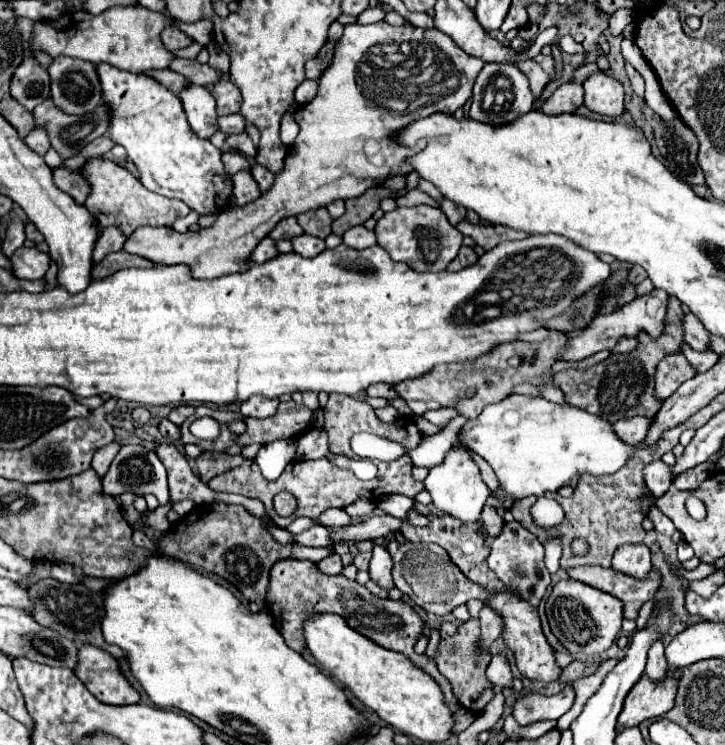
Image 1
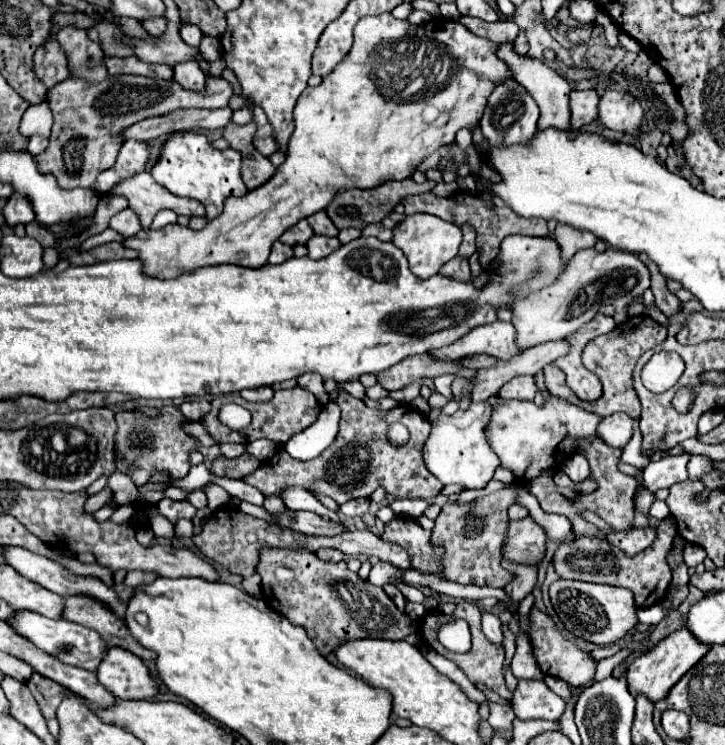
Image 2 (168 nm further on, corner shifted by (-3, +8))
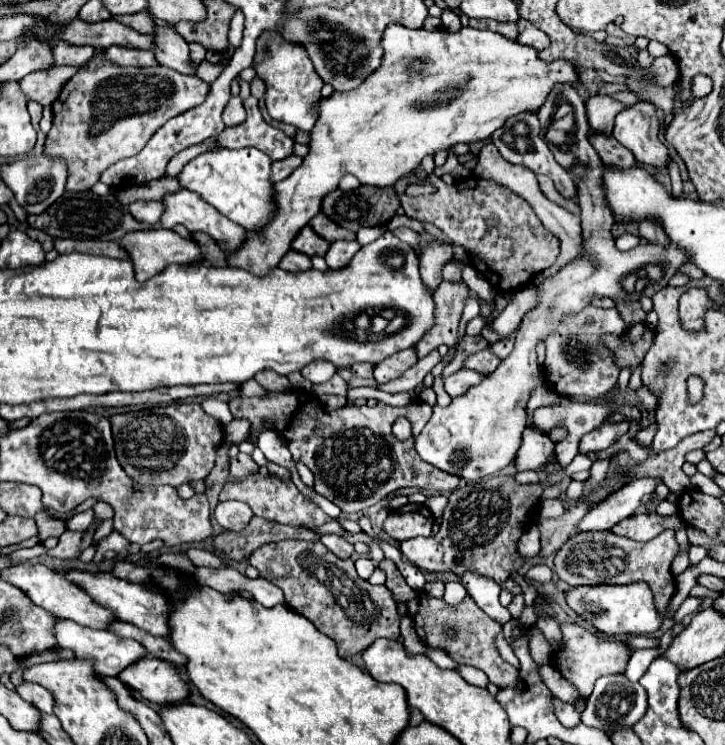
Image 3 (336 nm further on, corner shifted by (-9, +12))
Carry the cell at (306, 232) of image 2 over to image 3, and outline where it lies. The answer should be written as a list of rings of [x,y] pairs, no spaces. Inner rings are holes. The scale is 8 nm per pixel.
[[[305,226],[305,228],[295,236],[295,240],[291,242],[291,248],[293,248],[295,252],[303,252],[303,254],[307,254],[309,258],[313,258],[313,256],[325,256],[325,254],[327,254],[327,248],[329,248],[329,242],[323,240],[323,238],[319,238],[309,226]]]

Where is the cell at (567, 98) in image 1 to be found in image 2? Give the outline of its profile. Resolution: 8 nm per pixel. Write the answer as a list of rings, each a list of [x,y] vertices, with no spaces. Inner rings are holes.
[[[573,90],[569,94],[569,110],[571,110],[571,126],[581,128],[597,118],[597,102],[599,96],[595,90]]]

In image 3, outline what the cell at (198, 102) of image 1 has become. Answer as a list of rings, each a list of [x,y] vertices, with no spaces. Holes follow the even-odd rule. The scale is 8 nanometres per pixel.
[[[173,24],[155,26],[153,38],[155,38],[153,54],[155,54],[155,60],[161,66],[173,68],[173,70],[177,70],[181,74],[195,74],[197,68],[189,60],[189,46],[175,32],[175,26]]]

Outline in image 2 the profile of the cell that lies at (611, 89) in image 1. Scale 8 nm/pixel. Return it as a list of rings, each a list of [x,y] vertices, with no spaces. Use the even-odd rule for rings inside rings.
[[[607,90],[599,98],[599,120],[611,130],[623,130],[629,134],[641,134],[639,124],[643,118],[643,108],[637,98],[619,92]]]

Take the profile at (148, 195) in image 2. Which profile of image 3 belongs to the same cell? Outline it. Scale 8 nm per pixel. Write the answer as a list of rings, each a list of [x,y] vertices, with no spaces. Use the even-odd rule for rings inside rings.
[[[179,190],[177,194],[167,194],[161,202],[165,204],[165,212],[163,212],[163,216],[161,216],[161,226],[163,226],[163,228],[173,228],[175,224],[183,224],[187,230],[191,230],[191,234],[193,234],[193,230],[205,232],[205,234],[209,234],[209,236],[217,242],[217,246],[219,246],[221,250],[225,250],[227,254],[237,252],[237,250],[245,244],[245,240],[247,240],[247,232],[245,232],[239,224],[227,220],[221,212],[217,212],[217,210],[215,210],[211,204],[207,204],[201,196],[195,196],[195,192]]]

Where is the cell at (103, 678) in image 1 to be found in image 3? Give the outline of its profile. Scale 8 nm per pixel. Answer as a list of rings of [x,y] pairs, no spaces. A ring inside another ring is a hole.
[[[151,656],[123,670],[119,674],[119,680],[133,690],[143,692],[145,700],[159,706],[183,704],[191,694],[189,686],[171,662],[163,662]]]

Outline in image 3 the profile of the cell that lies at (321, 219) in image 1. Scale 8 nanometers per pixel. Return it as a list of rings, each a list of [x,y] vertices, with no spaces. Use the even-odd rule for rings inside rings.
[[[321,212],[309,222],[309,226],[311,226],[321,238],[325,238],[327,242],[335,242],[335,240],[355,240],[355,234],[353,234],[353,232],[349,232],[349,230],[341,228],[339,224],[331,222],[331,220],[329,220],[327,216],[323,216]]]

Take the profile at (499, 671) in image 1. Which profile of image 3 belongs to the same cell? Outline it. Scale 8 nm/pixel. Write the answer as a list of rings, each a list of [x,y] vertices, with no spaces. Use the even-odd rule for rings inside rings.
[[[463,574],[463,576],[457,576],[457,578],[465,586],[467,594],[475,600],[475,604],[489,618],[493,618],[499,624],[505,624],[505,622],[511,620],[509,610],[505,606],[501,606],[501,602],[499,602],[499,592],[501,592],[499,584],[495,584],[487,576],[477,576],[477,574]]]

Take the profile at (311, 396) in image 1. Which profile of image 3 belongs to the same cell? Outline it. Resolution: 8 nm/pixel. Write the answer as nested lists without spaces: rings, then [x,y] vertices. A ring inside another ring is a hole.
[[[313,360],[311,364],[301,368],[301,374],[303,374],[303,378],[311,380],[313,384],[321,384],[321,382],[327,382],[335,374],[335,370],[337,368],[327,360]]]

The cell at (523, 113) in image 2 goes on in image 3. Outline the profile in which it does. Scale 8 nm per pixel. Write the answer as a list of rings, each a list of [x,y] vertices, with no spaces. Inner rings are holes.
[[[519,114],[519,116],[507,120],[507,124],[491,136],[491,142],[499,148],[501,156],[503,156],[507,162],[527,166],[527,168],[531,168],[533,172],[545,172],[545,174],[549,174],[551,180],[555,182],[555,188],[559,190],[559,194],[561,194],[563,198],[575,202],[577,196],[575,196],[573,180],[571,180],[571,176],[555,162],[549,146],[547,146],[547,144],[543,142],[543,138],[539,136],[539,130],[541,130],[541,128],[539,128],[539,118],[537,118],[537,114],[523,114],[523,116]]]

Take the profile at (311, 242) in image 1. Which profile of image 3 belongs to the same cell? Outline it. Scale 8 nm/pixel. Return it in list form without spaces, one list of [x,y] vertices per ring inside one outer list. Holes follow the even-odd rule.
[[[337,240],[337,242],[331,244],[325,260],[327,260],[327,264],[329,264],[331,270],[345,268],[345,266],[351,262],[351,258],[355,256],[355,252],[359,252],[359,248],[361,248],[361,246],[359,246],[355,240],[353,240],[353,242]]]

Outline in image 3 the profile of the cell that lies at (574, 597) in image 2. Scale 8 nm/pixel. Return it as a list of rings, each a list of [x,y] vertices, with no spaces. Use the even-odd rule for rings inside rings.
[[[645,582],[629,586],[581,586],[567,594],[567,604],[583,616],[591,626],[607,636],[639,636],[653,634],[663,624],[661,614],[655,608],[653,592]]]

